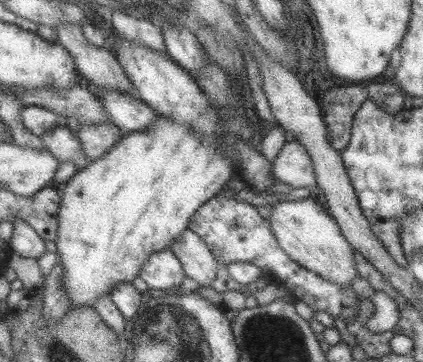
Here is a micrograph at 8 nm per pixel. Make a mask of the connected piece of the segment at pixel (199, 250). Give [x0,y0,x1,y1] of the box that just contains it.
[168,229,221,287]

